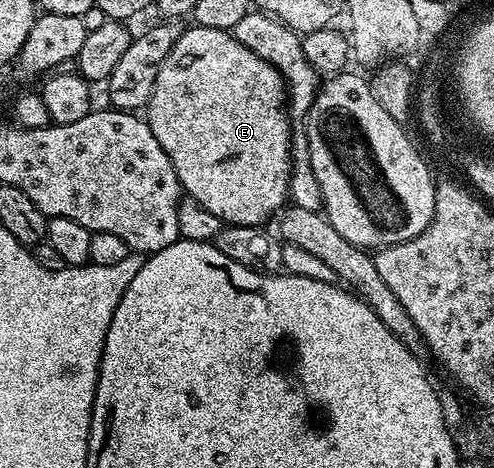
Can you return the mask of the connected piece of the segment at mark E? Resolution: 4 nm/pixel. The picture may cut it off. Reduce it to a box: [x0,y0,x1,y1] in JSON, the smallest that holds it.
[146,24,292,227]

